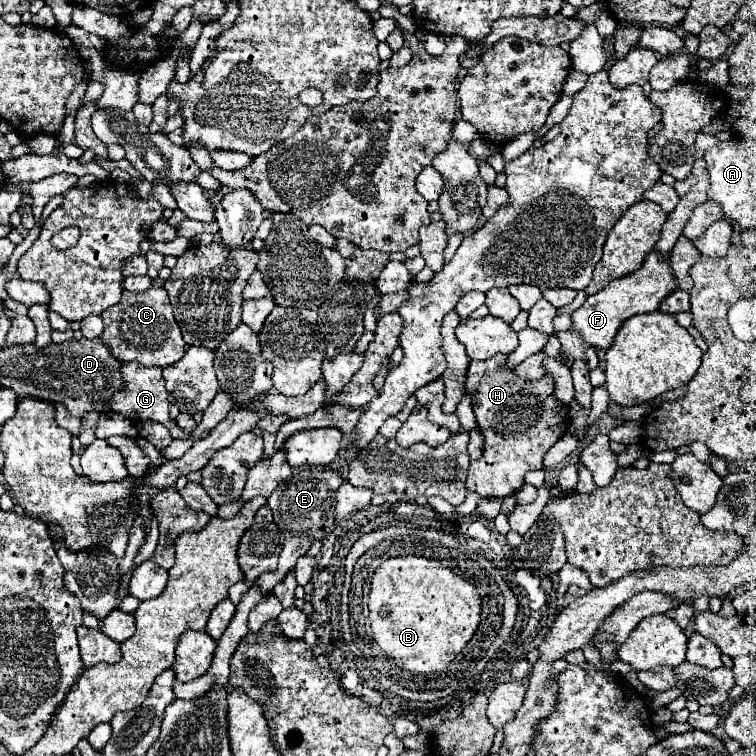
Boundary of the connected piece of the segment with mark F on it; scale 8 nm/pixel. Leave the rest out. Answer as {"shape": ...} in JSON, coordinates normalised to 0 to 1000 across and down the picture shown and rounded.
{"shape":[[[860,333],[854,339],[852,349],[847,352],[847,357],[841,357],[825,368],[815,368],[791,389],[778,392],[775,399],[762,413],[757,413],[757,434],[762,442],[767,442],[772,447],[772,452],[786,458],[788,463],[802,463],[802,460],[807,460],[807,455],[825,423],[831,423],[833,418],[841,418],[841,415],[870,410],[870,402],[894,378],[897,378],[897,373],[886,362],[884,344],[876,344],[868,333]]]}

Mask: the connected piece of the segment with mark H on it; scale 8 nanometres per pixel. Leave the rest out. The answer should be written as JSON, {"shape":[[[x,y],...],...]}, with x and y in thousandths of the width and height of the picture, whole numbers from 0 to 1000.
{"shape":[[[669,474],[622,476],[619,495],[616,495],[616,516],[624,521],[630,558],[640,577],[640,601],[635,608],[622,611],[616,646],[622,651],[635,653],[638,659],[667,659],[685,651],[688,643],[693,640],[693,627],[698,622],[720,619],[717,603],[754,563],[751,537],[741,534],[733,526],[733,503],[728,497],[720,497],[717,503],[706,503],[706,505],[693,505],[688,500],[683,503],[677,489],[669,489],[667,481],[669,481]]]}

